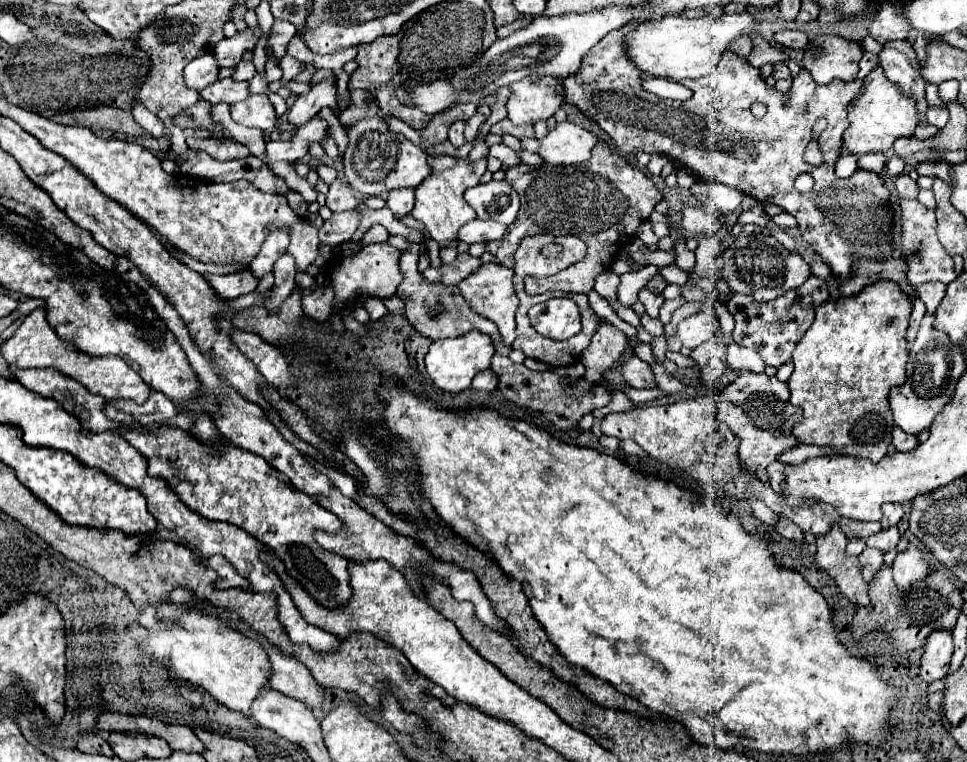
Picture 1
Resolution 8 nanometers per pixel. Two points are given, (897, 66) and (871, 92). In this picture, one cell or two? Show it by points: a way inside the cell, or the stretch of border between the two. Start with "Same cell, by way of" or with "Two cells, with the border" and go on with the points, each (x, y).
Two cells, with the border (879, 66), (882, 67), (885, 76), (892, 83), (900, 86), (901, 90), (917, 103), (919, 125)

